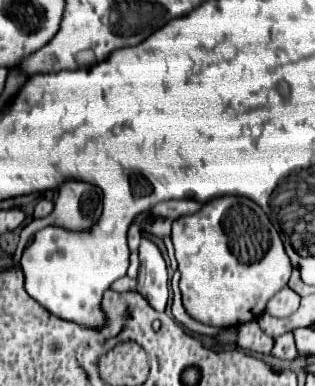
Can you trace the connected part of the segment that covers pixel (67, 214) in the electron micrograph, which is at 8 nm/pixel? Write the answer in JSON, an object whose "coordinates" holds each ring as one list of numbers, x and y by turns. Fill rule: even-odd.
{"coordinates":[[66,180,58,190,54,212,46,216,42,224,44,226,54,224,54,226,62,226,68,230,84,230,84,228,90,228,98,220,100,212,102,212,102,190,100,188,88,182,80,182,80,180]]}

